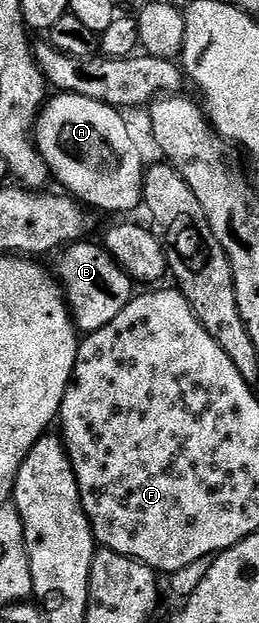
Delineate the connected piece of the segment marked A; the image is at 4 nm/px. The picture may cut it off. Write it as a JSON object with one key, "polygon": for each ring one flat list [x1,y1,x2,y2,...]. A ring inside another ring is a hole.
{"polygon":[[59,92,53,97,46,101,35,127,37,150,48,164,50,171,66,186,64,189,86,207,94,211,106,210,109,214,121,214,117,216,132,215,129,213,136,206,138,209,144,199,145,165,128,134,129,126,124,122,122,113,114,106,75,93]]}

